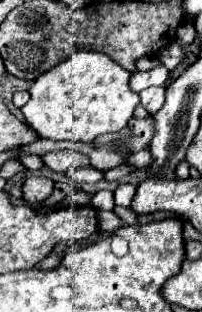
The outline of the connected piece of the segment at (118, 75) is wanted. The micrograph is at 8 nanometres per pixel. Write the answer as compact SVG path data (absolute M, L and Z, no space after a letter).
M77 51L69 59L57 63L49 73L43 73L35 79L31 85L31 101L21 107L27 125L43 139L51 141L81 141L81 143L93 143L103 133L115 133L127 127L127 121L133 117L135 107L141 103L139 95L129 89L129 77L131 73L127 69L121 69L111 57L105 57L103 53L93 51Z

